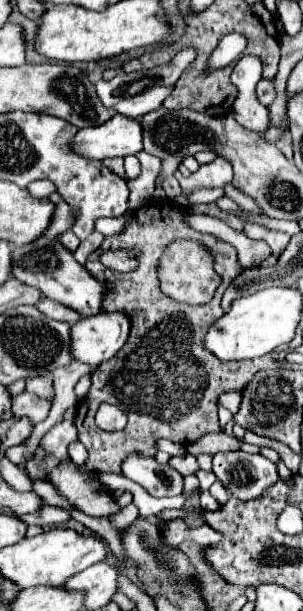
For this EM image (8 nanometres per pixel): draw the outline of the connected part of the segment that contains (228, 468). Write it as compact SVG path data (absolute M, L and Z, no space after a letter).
M244 451L218 453L214 455L212 471L232 495L254 499L262 493L262 461L268 459L264 455L250 455Z

